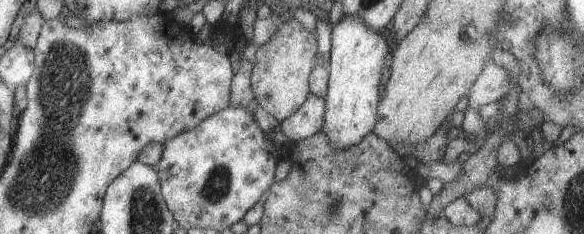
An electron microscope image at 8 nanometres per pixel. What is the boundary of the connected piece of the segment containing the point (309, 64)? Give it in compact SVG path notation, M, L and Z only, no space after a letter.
M289 19L279 25L279 30L262 44L256 52L256 62L252 70L254 87L258 92L259 108L274 116L278 121L291 116L307 100L309 74L317 65L317 36L297 21Z

